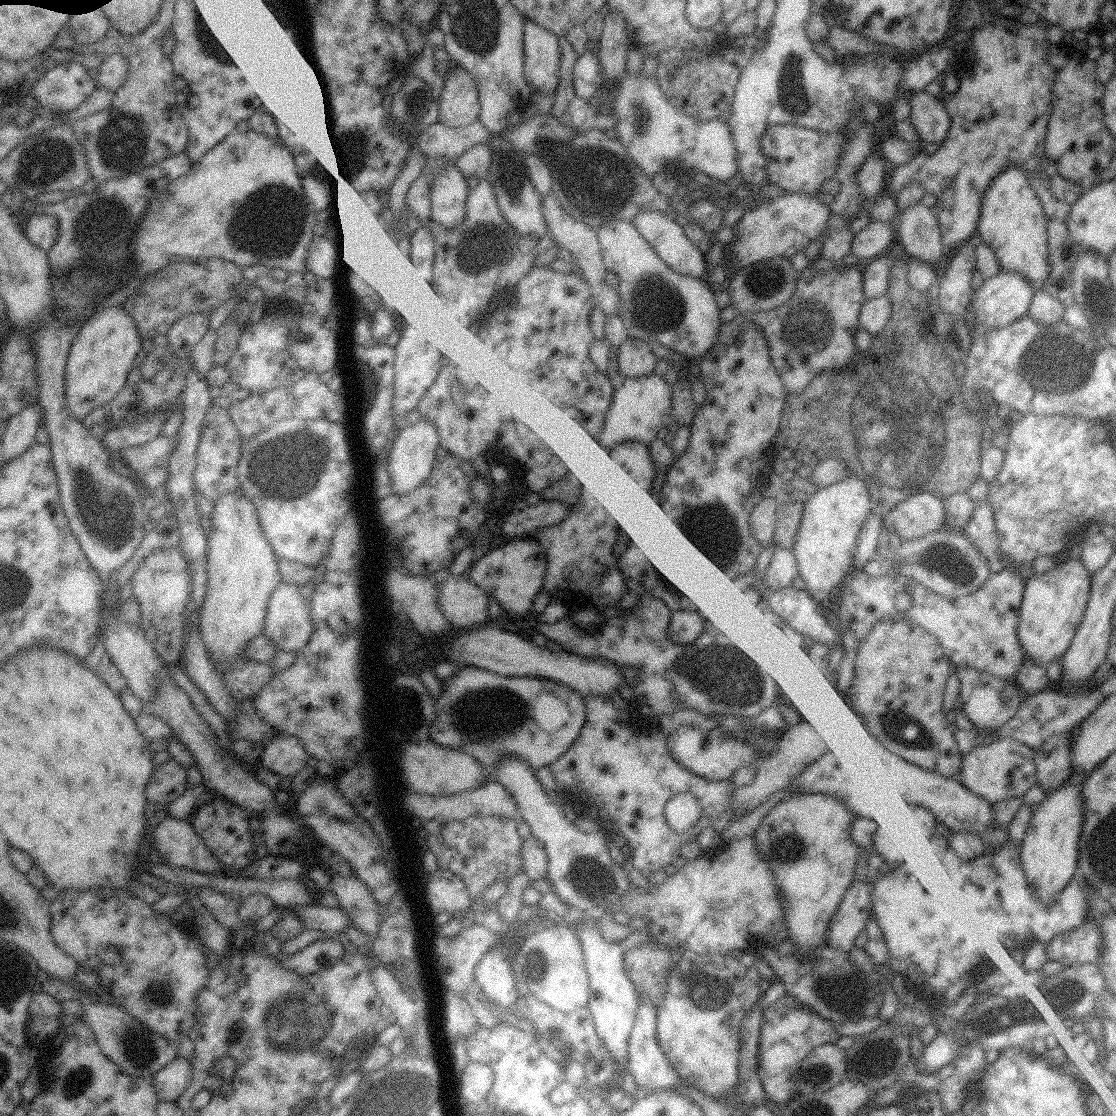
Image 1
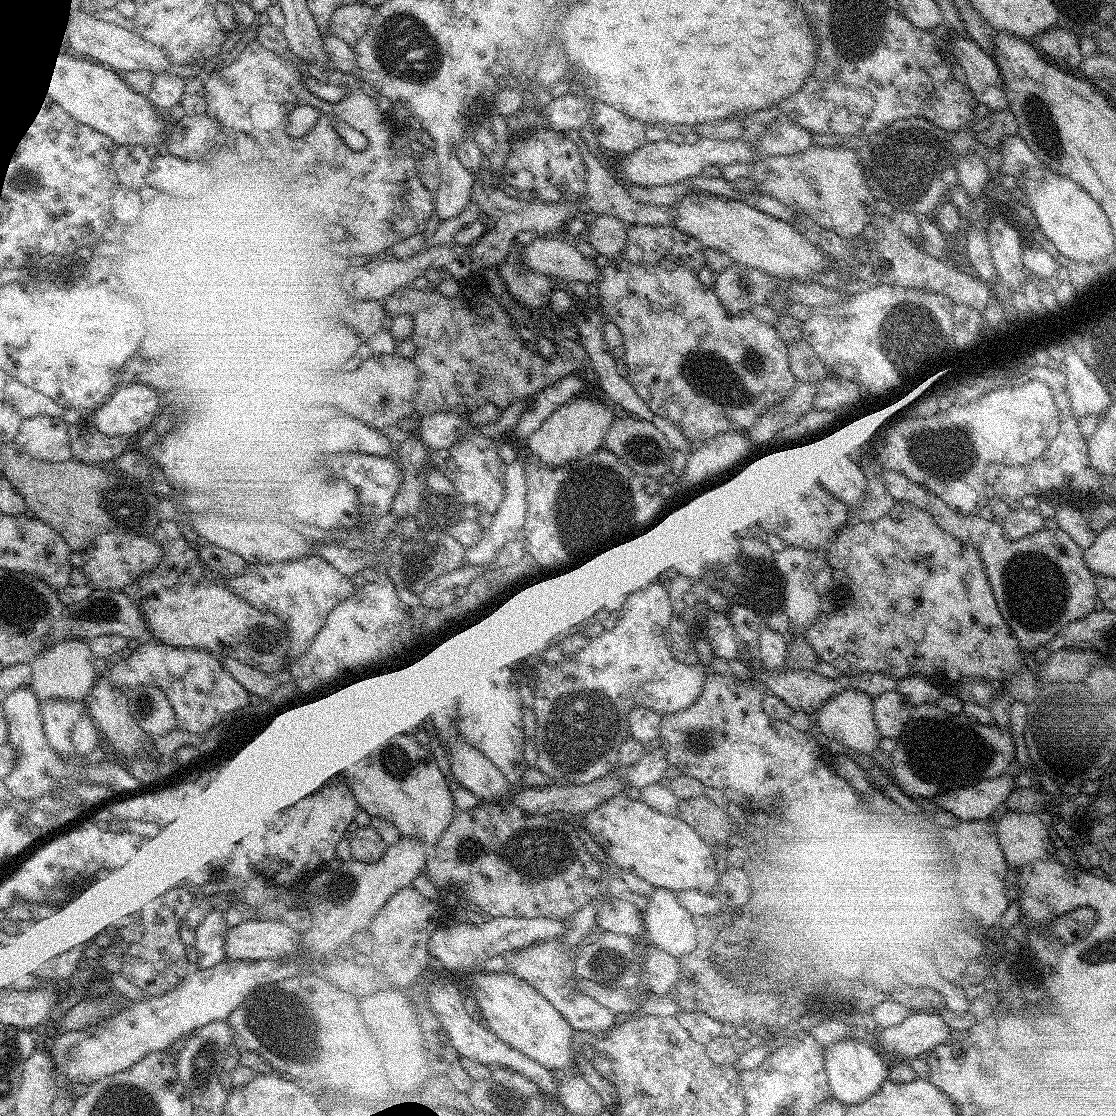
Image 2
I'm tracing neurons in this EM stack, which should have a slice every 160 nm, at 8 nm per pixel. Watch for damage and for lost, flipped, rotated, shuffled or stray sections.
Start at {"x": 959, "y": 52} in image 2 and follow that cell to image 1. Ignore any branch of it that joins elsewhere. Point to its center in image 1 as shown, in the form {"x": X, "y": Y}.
{"x": 21, "y": 431}

